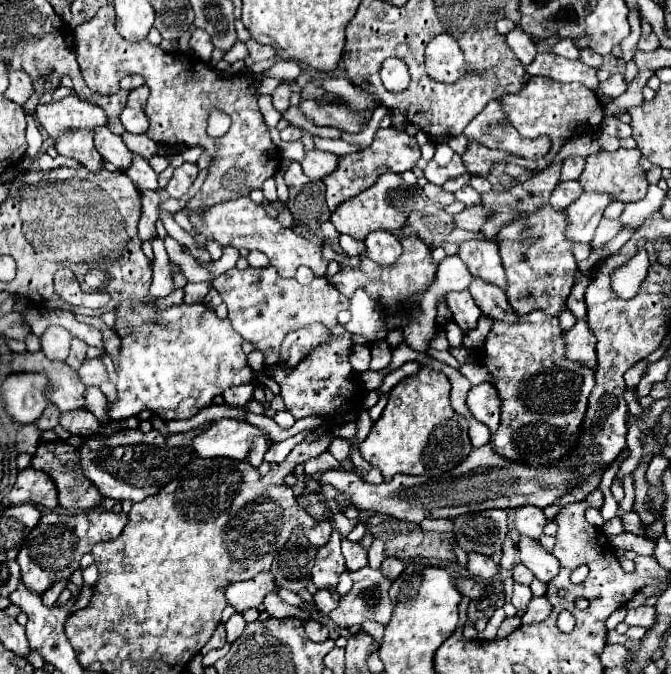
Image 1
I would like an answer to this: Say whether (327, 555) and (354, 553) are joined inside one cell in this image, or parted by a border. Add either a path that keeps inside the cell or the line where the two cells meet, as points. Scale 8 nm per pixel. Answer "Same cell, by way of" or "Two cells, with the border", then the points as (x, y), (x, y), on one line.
Two cells, with the border (341, 537), (341, 551), (345, 558), (345, 565), (347, 570)

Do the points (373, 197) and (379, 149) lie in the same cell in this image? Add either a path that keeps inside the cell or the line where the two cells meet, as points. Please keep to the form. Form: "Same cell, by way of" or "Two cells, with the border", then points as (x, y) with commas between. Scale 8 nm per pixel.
Two cells, with the border (331, 211), (337, 209), (342, 202), (357, 196), (360, 192), (373, 186), (382, 174), (393, 172), (401, 175)

